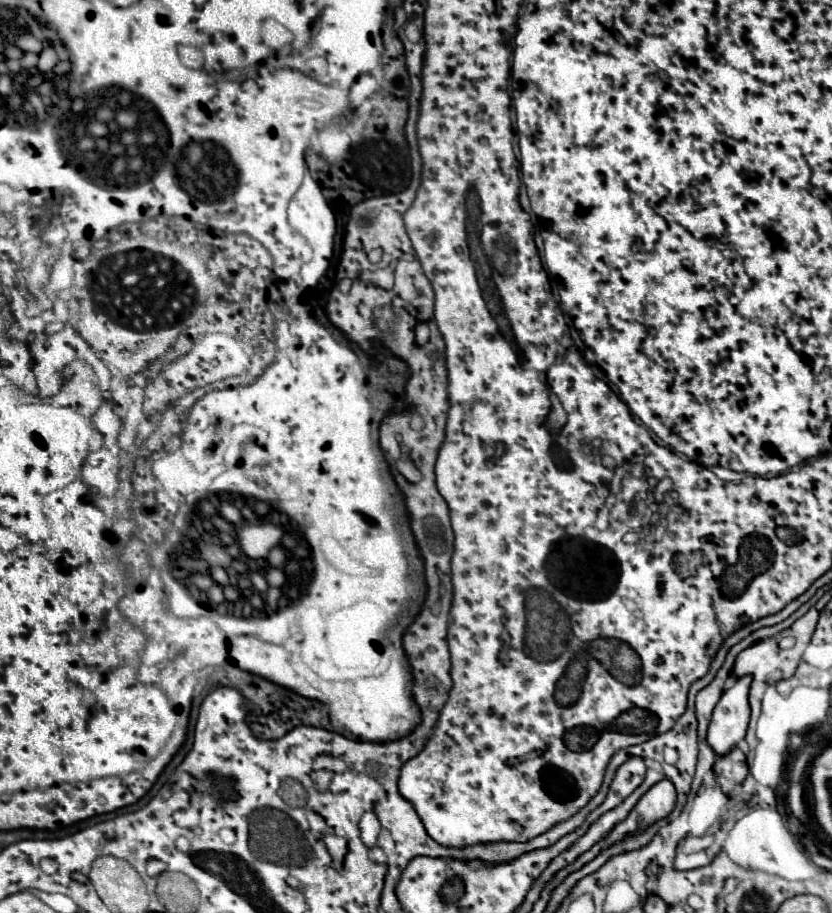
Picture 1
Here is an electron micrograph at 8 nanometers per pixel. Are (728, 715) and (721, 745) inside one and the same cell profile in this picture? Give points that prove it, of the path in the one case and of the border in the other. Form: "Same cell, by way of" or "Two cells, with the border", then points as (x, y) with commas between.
Same cell, by way of (721, 730)

